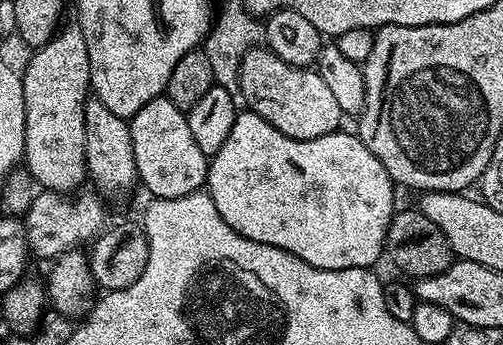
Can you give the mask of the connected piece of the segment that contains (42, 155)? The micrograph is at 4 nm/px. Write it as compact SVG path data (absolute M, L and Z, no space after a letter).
M70 21L70 24L59 26L50 40L43 47L37 48L33 52L34 55L26 63L26 68L21 68L22 88L24 89L24 167L30 172L30 176L39 188L48 191L60 191L63 193L74 193L79 190L88 179L86 169L86 154L84 153L84 105L88 96L91 94L90 86L90 66L88 65L88 49L84 45L84 33L79 29L77 22Z

